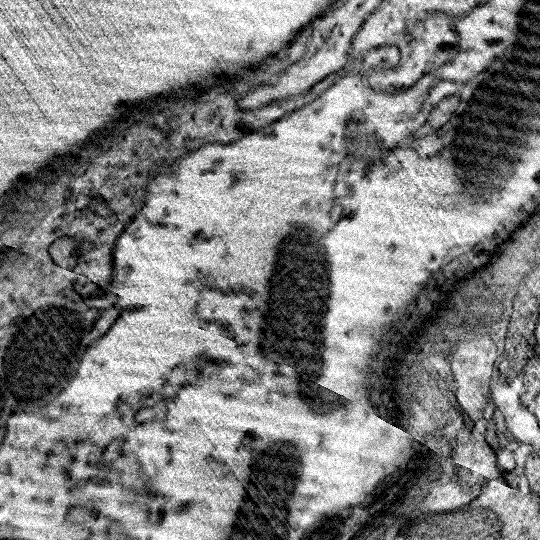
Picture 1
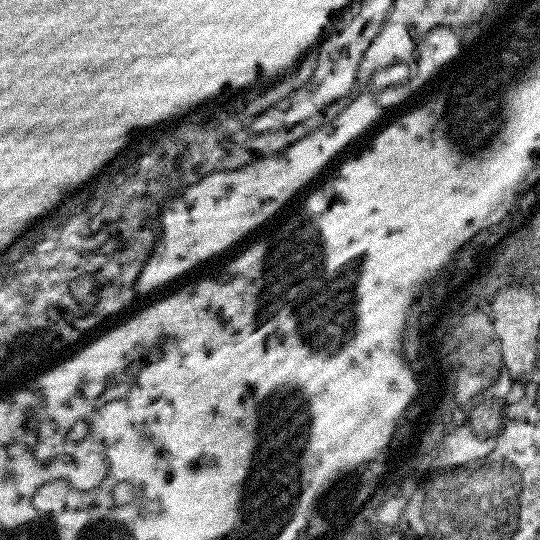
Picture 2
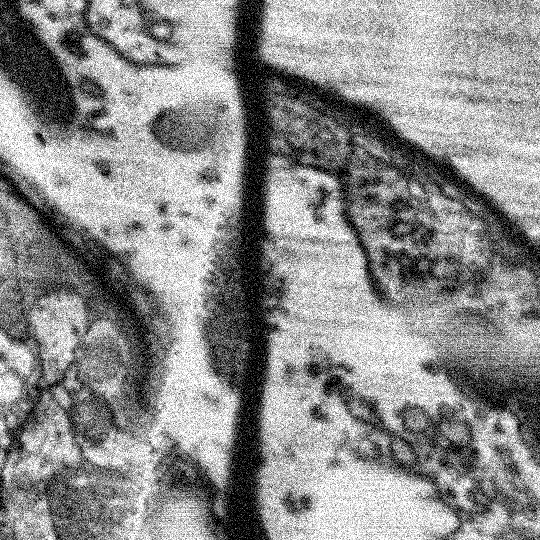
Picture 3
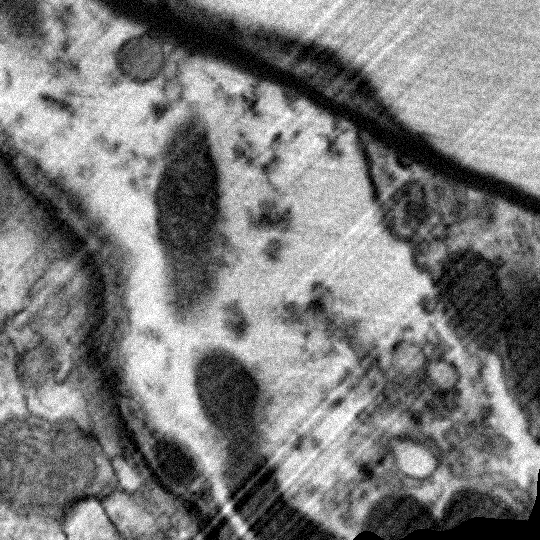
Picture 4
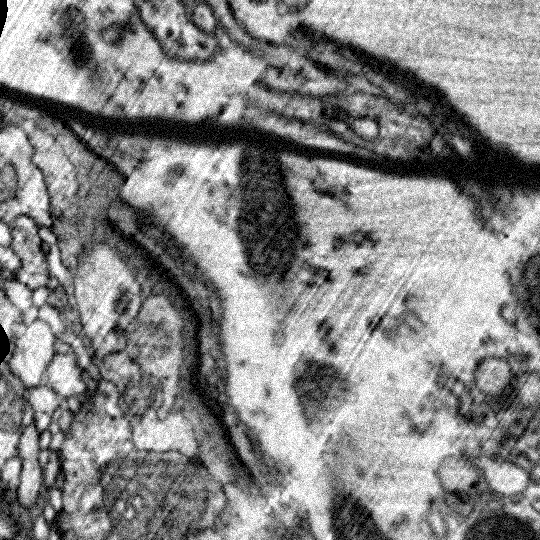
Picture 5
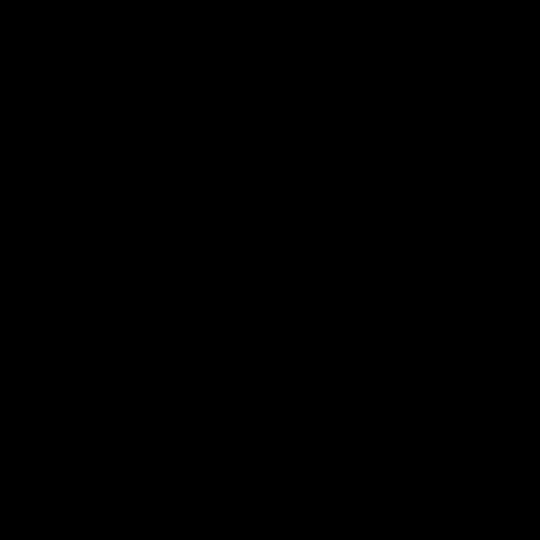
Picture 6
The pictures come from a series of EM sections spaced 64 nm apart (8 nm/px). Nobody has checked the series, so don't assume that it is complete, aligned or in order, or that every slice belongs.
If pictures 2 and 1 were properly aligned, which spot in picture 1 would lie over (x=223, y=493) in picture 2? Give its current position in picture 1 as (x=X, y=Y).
(x=211, y=534)

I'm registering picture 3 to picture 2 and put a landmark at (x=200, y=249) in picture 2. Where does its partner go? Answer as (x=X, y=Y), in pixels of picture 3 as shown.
(x=299, y=226)

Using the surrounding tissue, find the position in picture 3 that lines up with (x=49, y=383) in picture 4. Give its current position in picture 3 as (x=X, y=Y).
(x=107, y=430)

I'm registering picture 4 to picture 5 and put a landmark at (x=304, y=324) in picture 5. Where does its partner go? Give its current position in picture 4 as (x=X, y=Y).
(x=209, y=304)

